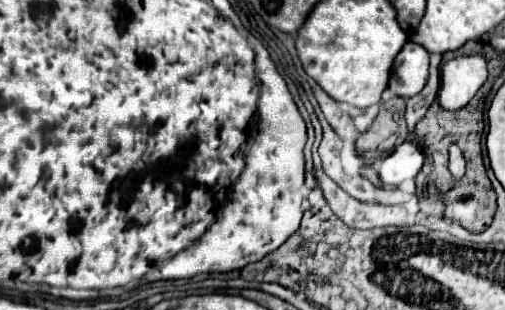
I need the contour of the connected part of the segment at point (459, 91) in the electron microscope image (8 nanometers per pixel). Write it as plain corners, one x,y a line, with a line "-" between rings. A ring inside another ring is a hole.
457,57
441,67
441,89
437,103
443,109
455,111
473,99
487,78
487,65
483,57

